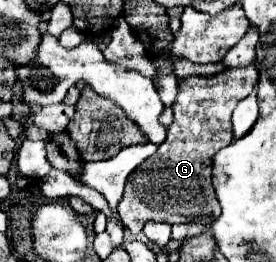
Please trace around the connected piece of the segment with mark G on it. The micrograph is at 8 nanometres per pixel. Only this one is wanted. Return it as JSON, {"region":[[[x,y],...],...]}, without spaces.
{"region":[[[254,65],[224,69],[214,77],[188,77],[178,81],[178,95],[172,105],[174,123],[168,129],[168,137],[144,165],[132,171],[124,197],[118,203],[122,223],[132,235],[138,235],[146,221],[210,225],[220,217],[220,203],[210,179],[212,157],[234,141],[230,115],[238,101],[250,95],[256,83],[258,71]]]}

